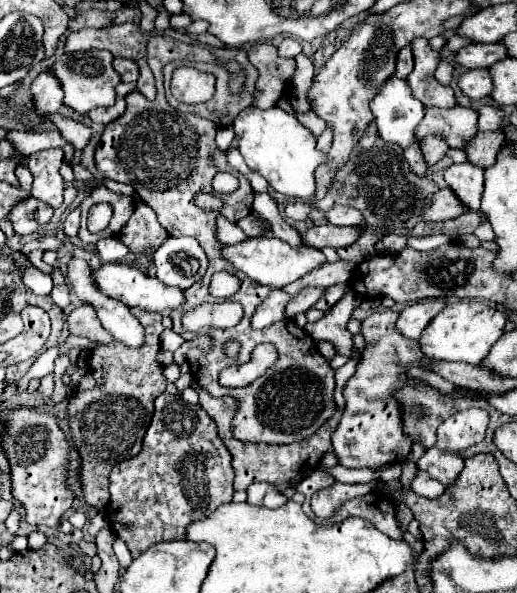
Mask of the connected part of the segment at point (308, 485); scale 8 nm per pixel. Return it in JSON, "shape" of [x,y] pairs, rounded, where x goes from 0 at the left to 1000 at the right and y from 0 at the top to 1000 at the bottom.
{"shape":[[[607,793],[603,799],[596,799],[584,813],[576,813],[576,816],[569,820],[573,830],[584,830],[584,833],[592,836],[592,843],[588,843],[588,850],[584,850],[584,860],[588,860],[607,880],[615,880],[615,874],[600,863],[600,840],[603,840],[607,830],[615,830],[615,826],[623,826],[623,823],[634,823],[634,820],[642,820],[642,803],[619,796],[619,793]]]}

